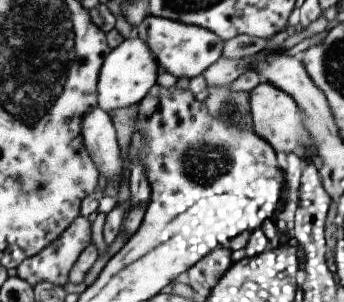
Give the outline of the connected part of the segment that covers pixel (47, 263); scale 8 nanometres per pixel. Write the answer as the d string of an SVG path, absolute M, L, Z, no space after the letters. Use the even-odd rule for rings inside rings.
M79 217L42 252L25 259L17 267L17 276L28 281L31 286L40 282L50 282L64 286L68 283L68 273L80 254L92 243L91 223Z

